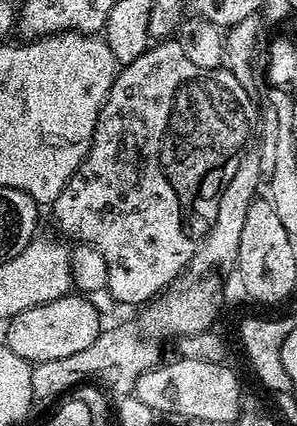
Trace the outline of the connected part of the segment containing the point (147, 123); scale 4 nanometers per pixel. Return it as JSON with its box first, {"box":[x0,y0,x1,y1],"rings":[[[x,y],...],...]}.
{"box":[51,39,258,306],"rings":[[[164,39],[153,44],[144,54],[139,55],[130,64],[123,66],[117,72],[114,83],[106,95],[104,105],[100,108],[100,114],[96,120],[96,130],[92,136],[92,145],[88,148],[88,156],[85,157],[76,169],[75,177],[66,183],[66,187],[58,195],[58,199],[51,202],[52,217],[56,220],[56,229],[61,238],[72,243],[98,247],[102,251],[102,259],[106,259],[106,271],[108,272],[107,292],[112,293],[116,301],[124,305],[143,306],[145,303],[161,296],[173,284],[172,280],[180,272],[187,270],[195,253],[203,243],[204,237],[214,223],[214,217],[218,212],[219,196],[223,188],[230,183],[234,173],[238,171],[244,154],[249,152],[252,141],[252,132],[257,132],[258,115],[256,119],[257,102],[247,94],[242,83],[234,77],[227,68],[207,69],[198,67],[190,61],[183,49],[181,42],[176,39]]]}

